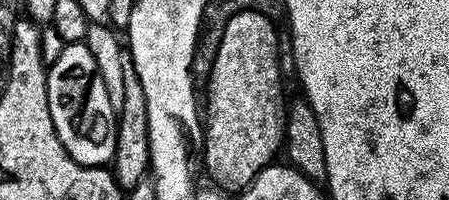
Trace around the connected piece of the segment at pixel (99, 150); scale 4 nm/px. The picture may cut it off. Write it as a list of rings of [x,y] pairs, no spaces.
[[[80,42],[77,44],[67,44],[63,49],[63,53],[57,58],[55,62],[50,64],[47,69],[47,93],[49,94],[49,114],[53,114],[53,126],[57,130],[57,138],[61,138],[61,142],[65,146],[65,150],[69,150],[71,157],[77,163],[82,164],[84,168],[98,168],[100,166],[107,166],[114,161],[115,158],[115,130],[117,127],[117,108],[109,102],[109,94],[105,90],[105,82],[103,77],[97,74],[95,66],[95,59],[93,54],[87,48],[86,43]]]

